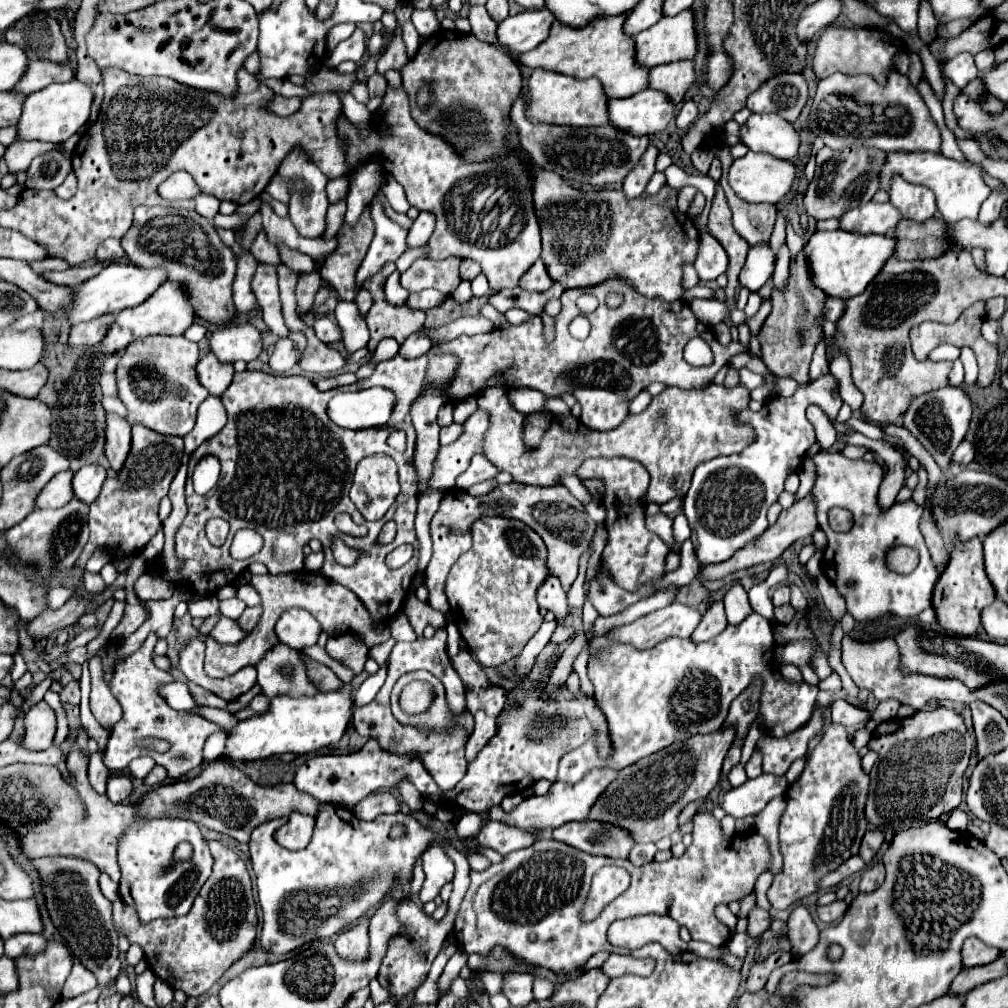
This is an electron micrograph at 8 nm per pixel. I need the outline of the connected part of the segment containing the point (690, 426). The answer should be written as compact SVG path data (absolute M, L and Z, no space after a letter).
M709 384L705 388L669 388L653 396L649 408L641 414L629 414L623 424L613 430L599 432L583 426L573 414L553 414L549 430L543 434L537 448L527 448L523 444L523 426L527 414L515 410L509 402L507 390L503 386L485 388L479 394L479 406L491 412L491 428L483 446L483 456L487 456L499 470L513 476L515 482L533 486L553 486L561 482L563 476L577 475L579 464L593 456L625 456L639 460L651 474L651 484L643 496L645 504L663 504L673 498L683 498L691 484L693 470L703 460L715 456L727 456L743 452L755 442L755 428L751 424L739 424L737 412L747 408L749 390L743 384L733 388Z

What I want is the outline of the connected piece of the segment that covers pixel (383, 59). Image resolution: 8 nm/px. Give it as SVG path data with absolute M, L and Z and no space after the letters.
M398 25L393 33L392 39L388 41L385 52L383 51L377 61L376 71L381 75L384 75L390 69L400 71L409 60L402 39L401 26Z

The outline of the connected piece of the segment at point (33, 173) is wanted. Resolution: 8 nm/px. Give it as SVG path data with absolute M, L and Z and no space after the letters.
M45 152L37 158L33 158L29 170L27 170L27 188L37 190L55 190L71 170L71 162L67 162L59 152Z

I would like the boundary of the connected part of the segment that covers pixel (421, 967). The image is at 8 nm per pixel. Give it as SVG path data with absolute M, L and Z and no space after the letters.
M405 898L405 904L399 906L399 918L405 922L407 926L407 934L401 936L401 938L395 938L391 940L389 944L389 950L387 950L387 956L383 958L383 964L381 964L381 970L379 970L379 984L391 992L397 1000L401 996L405 996L411 988L415 988L415 984L419 984L419 980L423 980L423 976L427 976L435 956L439 954L441 950L441 944L443 940L447 938L449 932L453 932L453 922L455 922L455 906L449 906L447 914L443 916L443 920L433 920L431 916L423 914L419 910L419 906L415 906L413 902L409 902Z

